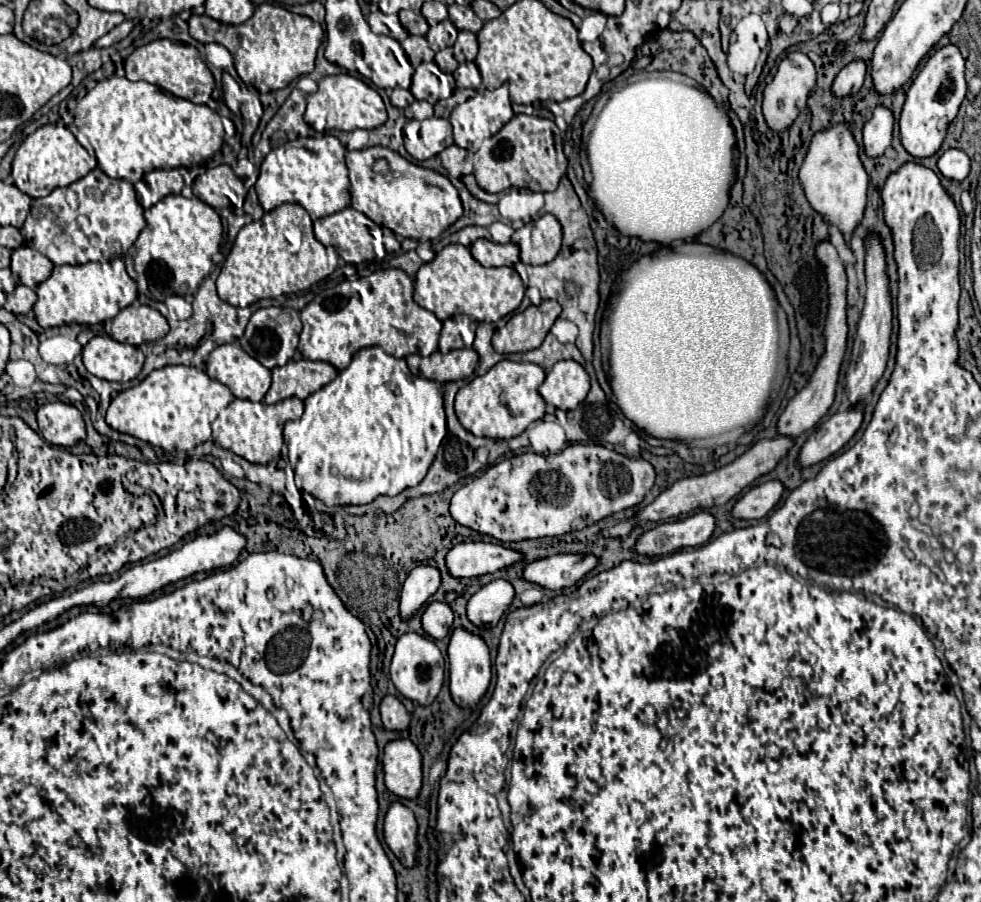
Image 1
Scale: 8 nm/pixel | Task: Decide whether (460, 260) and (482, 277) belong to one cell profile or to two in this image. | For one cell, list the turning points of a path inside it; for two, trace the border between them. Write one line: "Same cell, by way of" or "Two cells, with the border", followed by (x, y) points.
Same cell, by way of (471, 269)

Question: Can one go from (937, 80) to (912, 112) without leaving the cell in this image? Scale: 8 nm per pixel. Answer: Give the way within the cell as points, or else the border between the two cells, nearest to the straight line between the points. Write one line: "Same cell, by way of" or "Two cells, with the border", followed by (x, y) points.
Same cell, by way of (921, 114)

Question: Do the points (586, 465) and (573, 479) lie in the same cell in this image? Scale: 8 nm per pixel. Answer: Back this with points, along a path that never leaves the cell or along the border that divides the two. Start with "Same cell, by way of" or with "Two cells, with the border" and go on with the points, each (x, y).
Same cell, by way of (581, 473)

